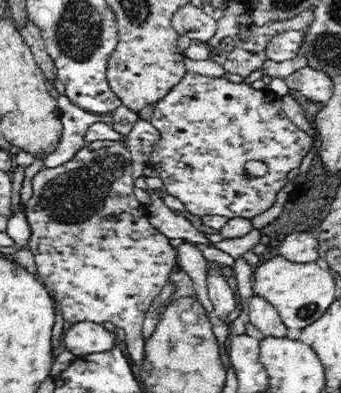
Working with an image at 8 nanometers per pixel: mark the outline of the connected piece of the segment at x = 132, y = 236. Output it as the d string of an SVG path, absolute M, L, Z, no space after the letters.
M95 140L81 147L71 160L61 166L41 169L32 178L33 195L24 204L25 216L28 220L31 236L29 237L29 248L33 253L37 265L38 275L43 283L54 292L57 298L64 320L75 324L78 322L94 322L101 324L103 322L112 322L116 327L123 328L126 335L129 358L134 360L136 365L141 368L143 364L143 354L145 350L145 341L141 333L145 315L153 302L153 299L163 290L163 287L170 280L171 270L178 267L177 249L171 245L171 239L155 229L149 222L149 212L147 206L137 201L133 188L135 188L134 174L132 172L131 153L124 145L124 141L114 142L113 140Z

